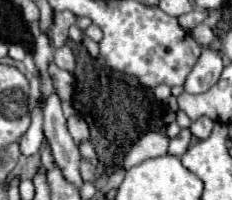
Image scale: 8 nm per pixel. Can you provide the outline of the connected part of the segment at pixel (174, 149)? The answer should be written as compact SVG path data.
M184 128L176 138L172 138L172 140L170 140L168 154L182 156L182 154L186 152L186 148L190 146L190 140L192 140L192 132L190 132L190 128Z

